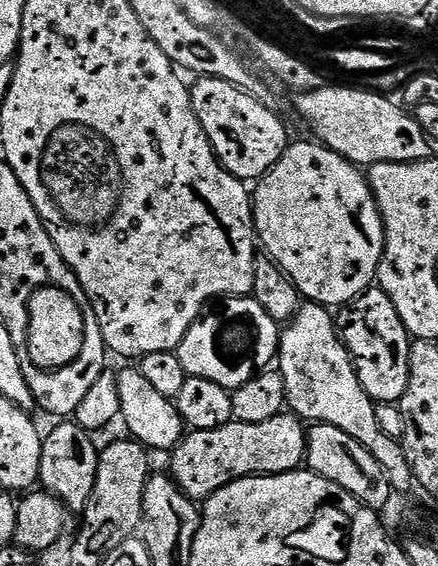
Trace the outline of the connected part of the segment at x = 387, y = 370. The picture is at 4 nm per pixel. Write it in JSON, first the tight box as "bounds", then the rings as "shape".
{"bounds":[339,287,411,403],"shape":[[[370,287],[345,312],[349,311],[339,317],[339,332],[353,358],[363,391],[375,403],[400,402],[409,382],[411,338],[403,319],[399,319],[399,311],[395,311],[395,303],[379,287]]]}

